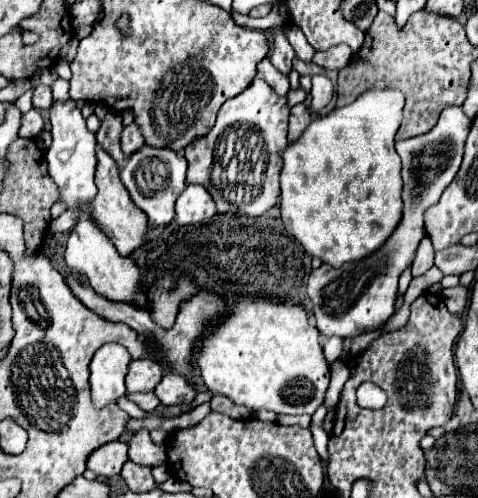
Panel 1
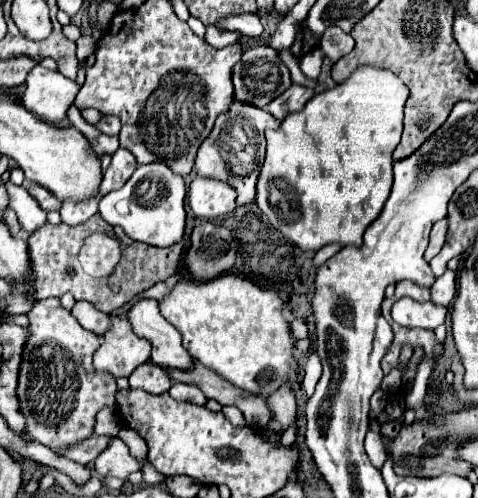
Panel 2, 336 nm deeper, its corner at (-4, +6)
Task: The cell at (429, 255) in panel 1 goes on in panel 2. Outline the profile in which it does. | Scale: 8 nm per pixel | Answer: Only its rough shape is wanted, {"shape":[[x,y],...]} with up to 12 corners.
{"shape":[[446,220],[434,224],[430,244],[424,252],[426,262],[440,252],[446,240]]}

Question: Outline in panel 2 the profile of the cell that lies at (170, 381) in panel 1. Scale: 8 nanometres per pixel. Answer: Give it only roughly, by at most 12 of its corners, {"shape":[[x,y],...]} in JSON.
{"shape":[[174,384],[168,392],[174,400],[206,404],[200,388]]}

